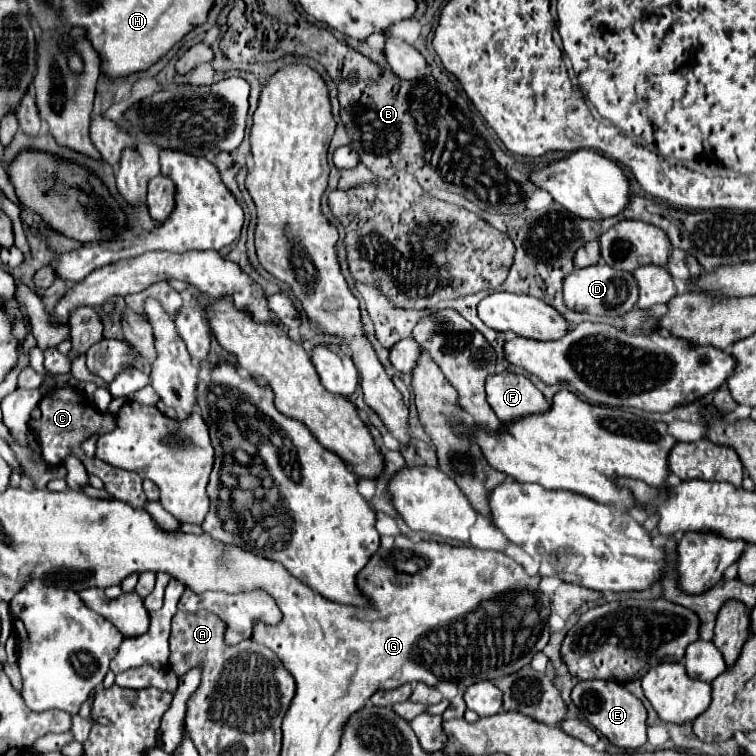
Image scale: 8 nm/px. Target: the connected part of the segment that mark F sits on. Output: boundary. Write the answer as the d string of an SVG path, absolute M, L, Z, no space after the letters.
M501 372L493 374L487 378L487 402L491 404L493 412L503 424L515 422L517 418L525 418L529 414L545 414L549 412L549 402L545 396L531 384L529 378L523 374L513 374L513 372Z

